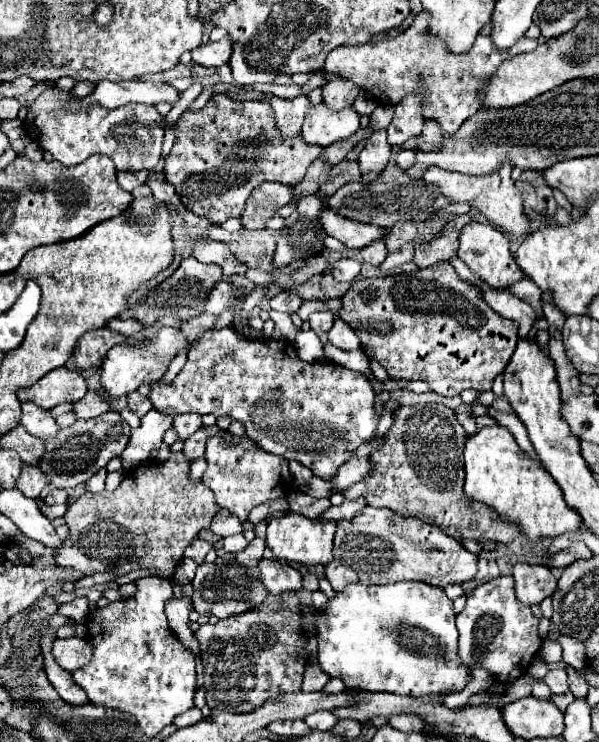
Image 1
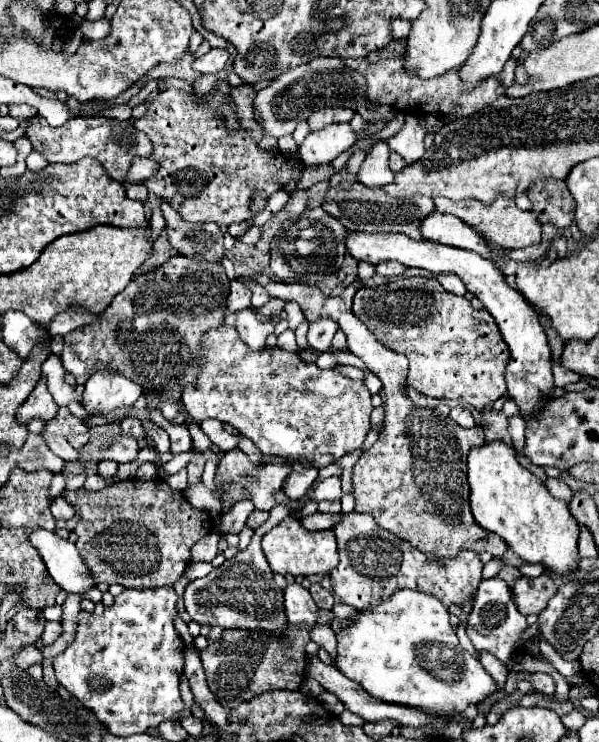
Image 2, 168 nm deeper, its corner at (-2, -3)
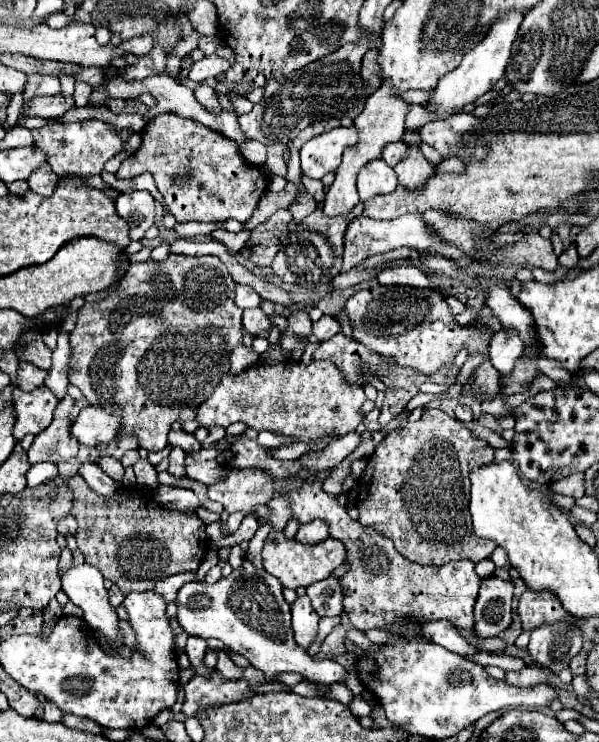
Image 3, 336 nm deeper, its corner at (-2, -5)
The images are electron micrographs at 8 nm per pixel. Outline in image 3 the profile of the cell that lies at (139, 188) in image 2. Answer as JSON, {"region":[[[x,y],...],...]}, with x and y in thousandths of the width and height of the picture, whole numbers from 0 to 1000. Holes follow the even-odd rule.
{"region":[[[220,257],[194,265],[194,287],[200,295],[224,301],[217,303],[217,322],[230,325],[240,319],[247,306],[257,301],[257,265],[247,257]]]}

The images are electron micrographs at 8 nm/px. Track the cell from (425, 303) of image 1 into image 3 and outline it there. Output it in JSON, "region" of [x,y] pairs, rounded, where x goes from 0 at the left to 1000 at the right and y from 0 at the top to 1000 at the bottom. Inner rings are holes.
{"region":[[[624,384],[618,389],[594,392],[578,406],[574,419],[581,422],[594,460],[608,462],[614,470],[628,476],[658,481],[658,487],[671,495],[691,495],[705,503],[725,503],[745,495],[745,489],[751,489],[768,470],[778,470],[781,476],[791,476],[791,473],[808,476],[811,487],[791,500],[788,524],[795,532],[831,530],[835,503],[821,495],[815,481],[815,462],[825,449],[821,446],[801,449],[795,438],[788,441],[761,438],[745,403],[728,389]]]}

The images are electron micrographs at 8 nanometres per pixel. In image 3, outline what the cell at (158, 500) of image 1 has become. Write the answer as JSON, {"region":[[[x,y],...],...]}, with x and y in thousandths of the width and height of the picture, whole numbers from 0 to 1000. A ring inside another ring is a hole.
{"region":[[[134,640],[117,643],[114,656],[127,670],[117,691],[130,702],[130,718],[127,718],[130,740],[137,743],[144,759],[164,764],[174,780],[184,780],[190,788],[197,788],[207,802],[220,796],[250,796],[264,783],[274,780],[274,775],[327,770],[331,761],[337,759],[337,751],[347,743],[344,732],[347,724],[344,724],[344,708],[327,694],[304,694],[260,681],[254,662],[247,659],[244,667],[227,667],[224,673],[174,673],[164,670]]]}

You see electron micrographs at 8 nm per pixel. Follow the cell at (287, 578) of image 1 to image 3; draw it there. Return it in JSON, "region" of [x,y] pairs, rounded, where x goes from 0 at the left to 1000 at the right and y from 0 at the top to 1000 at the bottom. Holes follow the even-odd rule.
{"region":[[[511,802],[497,805],[494,813],[487,815],[487,845],[491,845],[494,867],[511,877],[528,864],[531,837],[534,837],[534,829],[521,821],[518,807]]]}

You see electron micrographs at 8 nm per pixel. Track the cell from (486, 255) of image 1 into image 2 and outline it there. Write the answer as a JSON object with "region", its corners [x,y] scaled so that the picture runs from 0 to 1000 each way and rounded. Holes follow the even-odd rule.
{"region":[[[725,284],[705,298],[701,311],[705,311],[705,319],[715,325],[791,338],[791,341],[805,344],[808,349],[821,352],[831,363],[838,363],[845,354],[845,349],[835,338],[825,338],[808,325],[808,319],[801,319],[801,314],[795,314],[795,309],[788,309],[785,303],[775,303],[775,298],[765,298],[765,292],[758,292],[758,290],[738,290],[738,287]]]}

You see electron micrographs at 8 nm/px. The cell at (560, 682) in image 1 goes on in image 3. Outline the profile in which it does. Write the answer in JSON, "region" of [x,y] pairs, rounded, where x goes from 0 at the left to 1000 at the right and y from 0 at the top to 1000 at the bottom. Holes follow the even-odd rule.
{"region":[[[878,899],[868,904],[848,904],[841,918],[855,926],[885,926],[891,920],[912,920],[915,904],[902,902],[902,899]]]}

